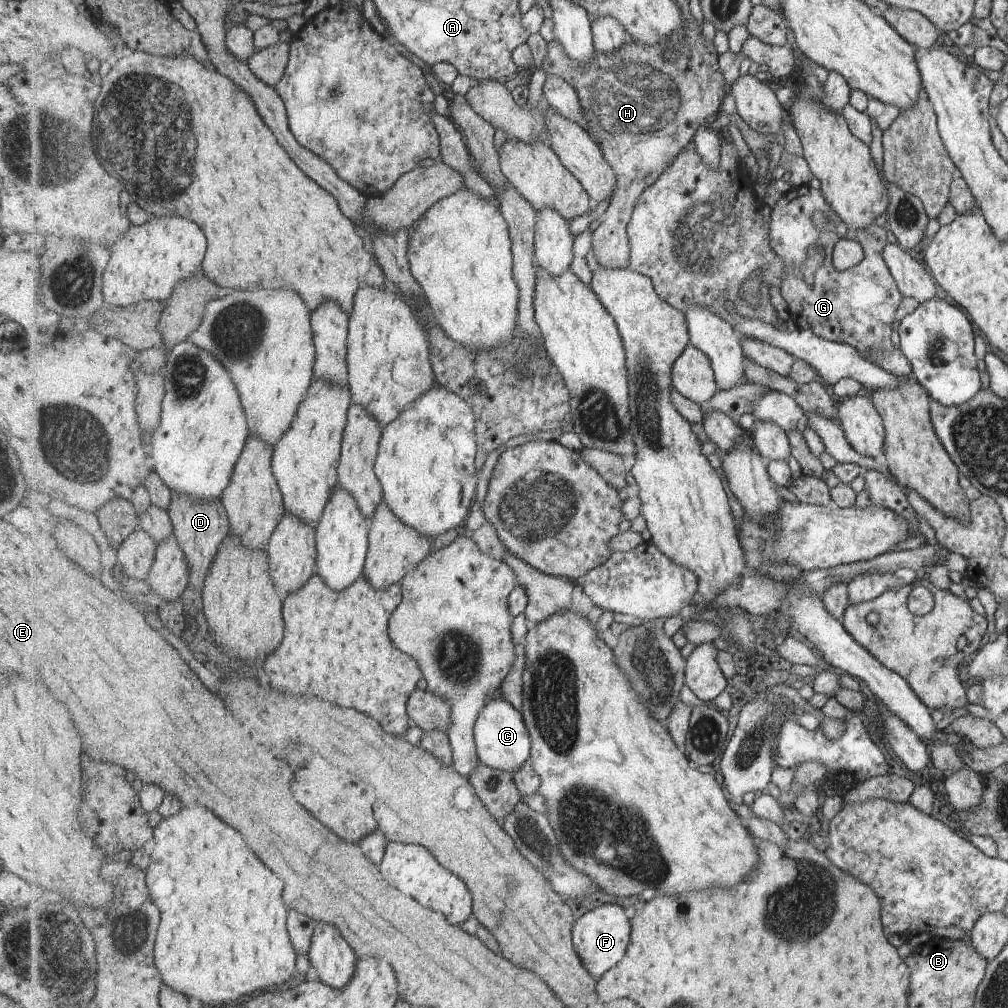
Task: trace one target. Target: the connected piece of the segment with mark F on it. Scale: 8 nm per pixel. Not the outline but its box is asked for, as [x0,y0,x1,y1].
[573,903,631,978]

